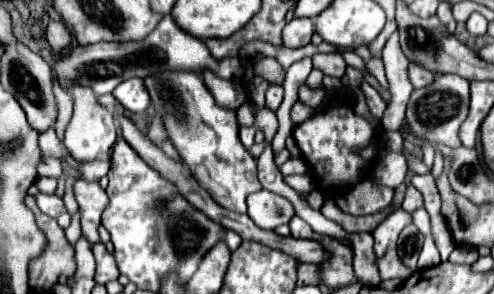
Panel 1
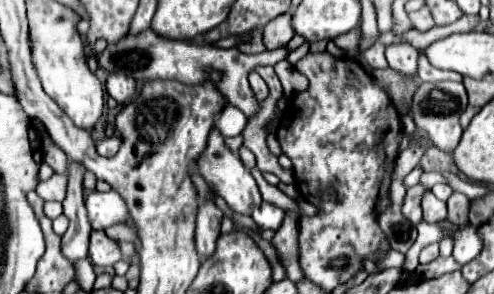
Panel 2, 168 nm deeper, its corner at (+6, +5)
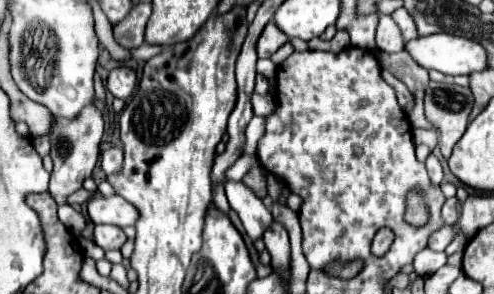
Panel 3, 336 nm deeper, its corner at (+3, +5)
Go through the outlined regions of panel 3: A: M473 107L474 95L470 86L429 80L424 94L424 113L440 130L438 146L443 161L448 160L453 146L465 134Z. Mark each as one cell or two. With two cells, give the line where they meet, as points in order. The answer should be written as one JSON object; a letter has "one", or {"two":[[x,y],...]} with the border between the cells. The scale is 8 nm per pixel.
{"A":"one"}

